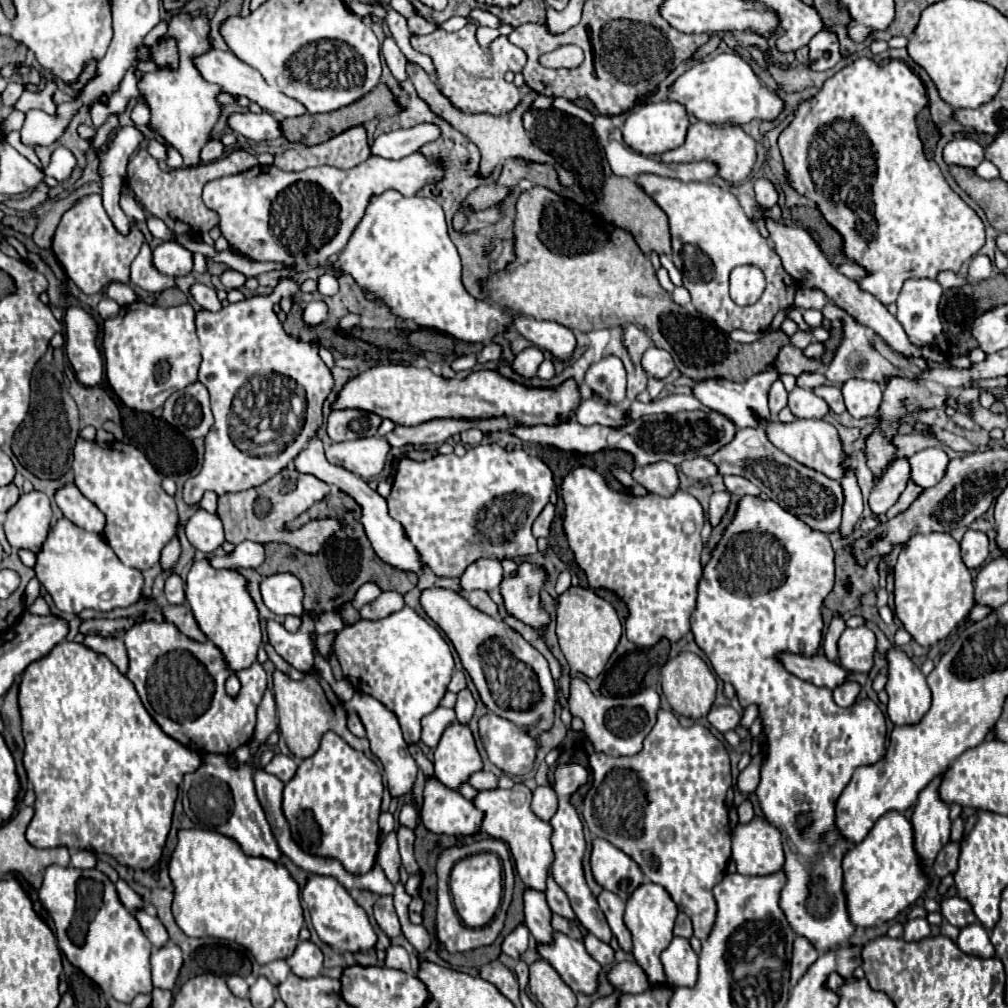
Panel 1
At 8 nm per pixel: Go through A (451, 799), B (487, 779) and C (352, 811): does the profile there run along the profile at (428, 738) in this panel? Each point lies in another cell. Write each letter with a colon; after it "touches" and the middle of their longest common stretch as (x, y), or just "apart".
A: apart
B: apart
C: apart

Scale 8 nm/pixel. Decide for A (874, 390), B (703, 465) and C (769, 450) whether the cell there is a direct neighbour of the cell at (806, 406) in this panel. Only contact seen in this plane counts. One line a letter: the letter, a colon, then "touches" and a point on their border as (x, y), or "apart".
A: apart
B: apart
C: apart

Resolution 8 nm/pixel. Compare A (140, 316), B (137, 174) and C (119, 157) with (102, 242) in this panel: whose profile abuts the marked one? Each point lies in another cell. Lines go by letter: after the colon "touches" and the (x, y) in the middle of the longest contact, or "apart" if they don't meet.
A: apart
B: apart
C: touches (104, 208)

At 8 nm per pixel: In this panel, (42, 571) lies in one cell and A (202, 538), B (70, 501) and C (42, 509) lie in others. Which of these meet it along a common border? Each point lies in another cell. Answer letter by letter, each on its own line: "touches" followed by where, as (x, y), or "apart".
A: apart
B: touches (83, 528)
C: touches (44, 541)

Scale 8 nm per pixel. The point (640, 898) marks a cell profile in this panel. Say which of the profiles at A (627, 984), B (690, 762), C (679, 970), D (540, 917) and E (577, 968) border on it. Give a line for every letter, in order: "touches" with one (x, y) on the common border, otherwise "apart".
A: touches (642, 970)
B: touches (667, 891)
C: touches (662, 963)
D: apart
E: apart

